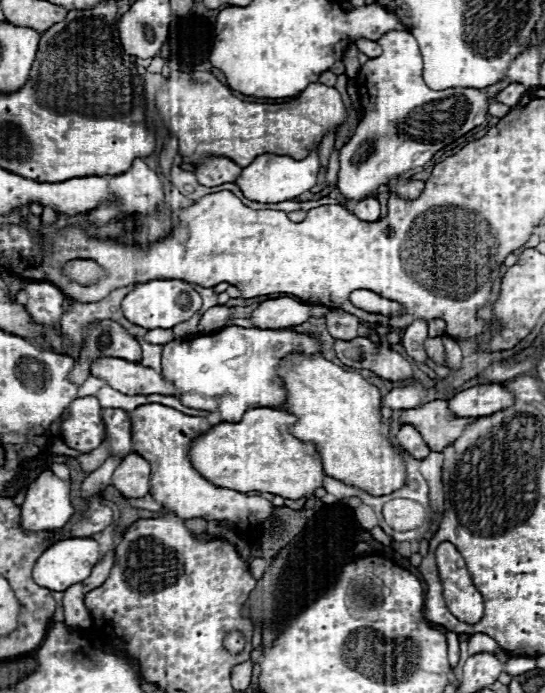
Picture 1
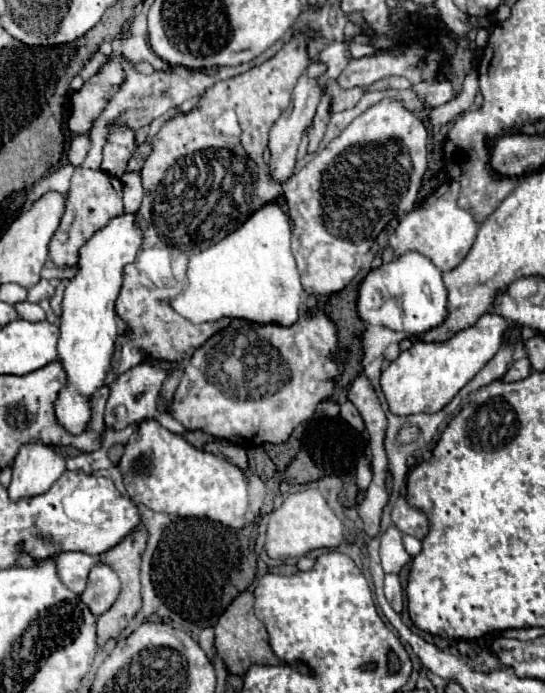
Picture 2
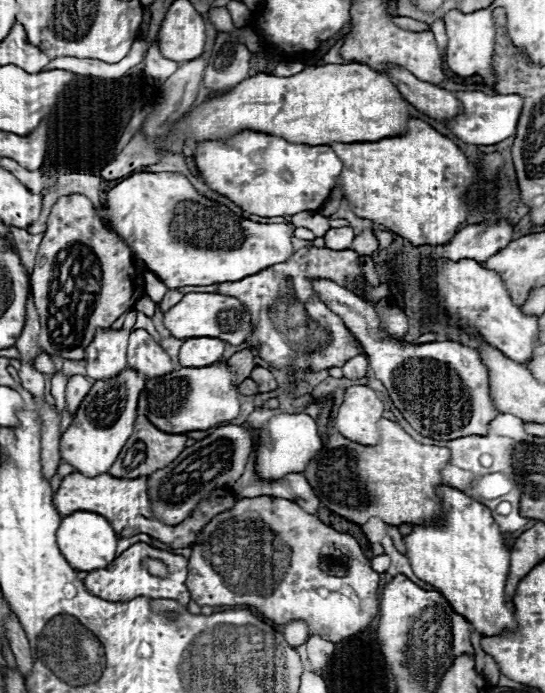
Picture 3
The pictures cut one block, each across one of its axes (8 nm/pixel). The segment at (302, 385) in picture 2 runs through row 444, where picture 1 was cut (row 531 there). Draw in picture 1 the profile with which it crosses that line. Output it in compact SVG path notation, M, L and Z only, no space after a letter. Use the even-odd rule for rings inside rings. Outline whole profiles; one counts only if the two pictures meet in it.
M142 404L130 412L132 428L134 428L134 452L146 458L152 464L152 490L150 494L160 502L164 508L174 510L180 518L204 518L204 520L232 520L236 528L250 528L250 514L254 512L254 532L272 516L274 504L264 498L248 496L244 492L218 488L204 480L188 460L188 446L190 442L210 430L206 418L188 416L174 408L162 404Z

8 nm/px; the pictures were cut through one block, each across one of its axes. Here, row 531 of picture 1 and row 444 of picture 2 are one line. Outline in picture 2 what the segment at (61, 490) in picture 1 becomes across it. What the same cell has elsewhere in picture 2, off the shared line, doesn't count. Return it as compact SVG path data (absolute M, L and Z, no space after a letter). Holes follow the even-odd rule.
M24 444L12 464L12 484L8 494L12 500L44 494L66 470L66 460L52 444Z

